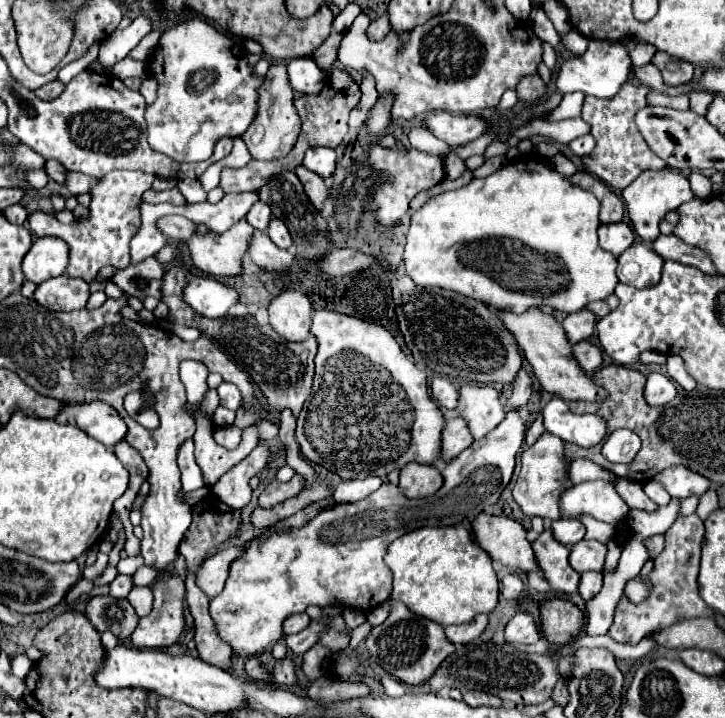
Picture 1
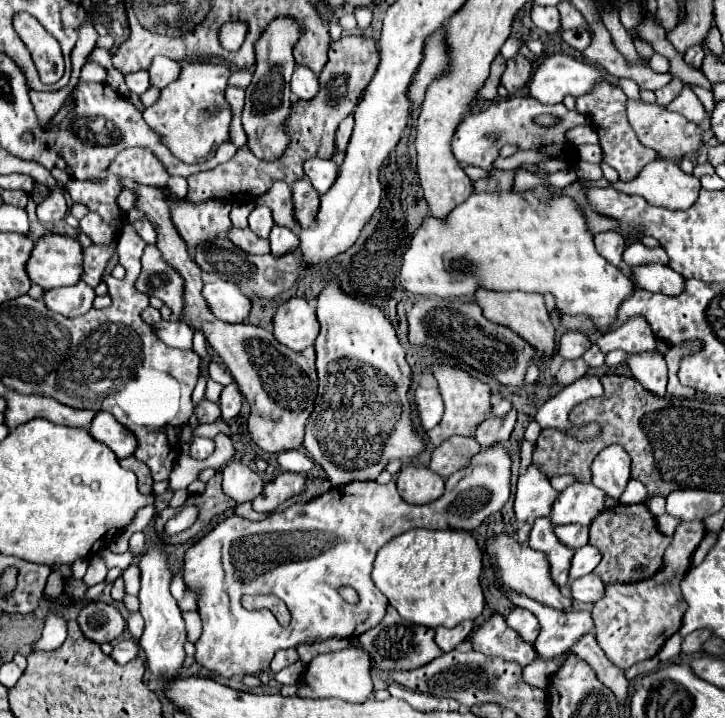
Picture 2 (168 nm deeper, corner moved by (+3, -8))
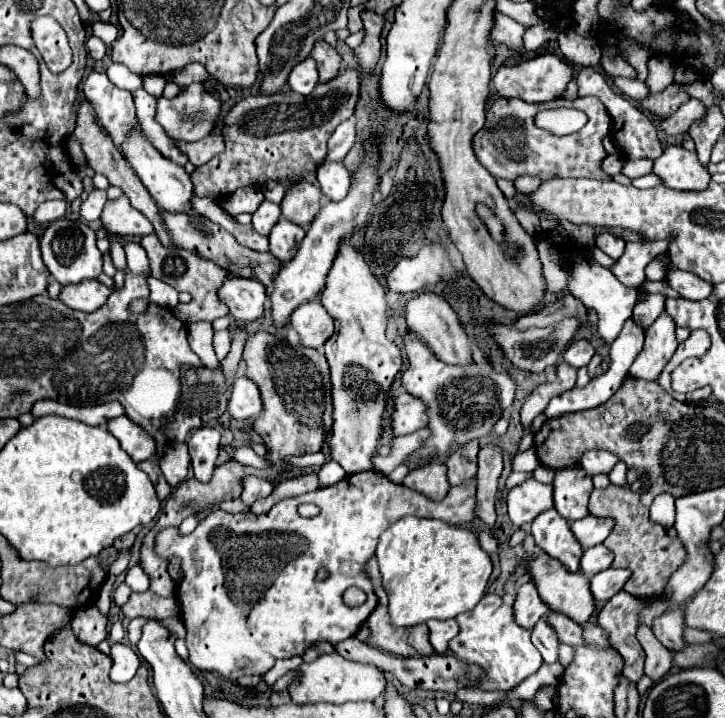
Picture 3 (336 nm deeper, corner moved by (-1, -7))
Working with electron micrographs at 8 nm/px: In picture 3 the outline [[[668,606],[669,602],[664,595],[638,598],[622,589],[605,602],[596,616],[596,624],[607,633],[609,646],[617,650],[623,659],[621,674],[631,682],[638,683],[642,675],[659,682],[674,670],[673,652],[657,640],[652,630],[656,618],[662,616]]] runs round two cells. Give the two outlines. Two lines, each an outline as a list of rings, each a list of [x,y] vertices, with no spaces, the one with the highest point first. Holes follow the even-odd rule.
[[[622,589],[610,598],[608,602],[605,602],[604,607],[596,616],[596,624],[601,630],[605,630],[605,633],[607,633],[609,646],[617,650],[623,659],[621,674],[631,682],[638,683],[642,675],[645,675],[646,655],[638,641],[637,630],[640,629],[641,625],[646,625],[652,629],[656,618],[662,616],[668,606],[669,602],[664,598],[664,595],[638,598],[638,596],[632,596],[632,594]]]
[[[641,625],[637,630],[637,638],[645,652],[645,675],[659,682],[674,670],[673,652],[664,647],[654,636],[653,630]]]

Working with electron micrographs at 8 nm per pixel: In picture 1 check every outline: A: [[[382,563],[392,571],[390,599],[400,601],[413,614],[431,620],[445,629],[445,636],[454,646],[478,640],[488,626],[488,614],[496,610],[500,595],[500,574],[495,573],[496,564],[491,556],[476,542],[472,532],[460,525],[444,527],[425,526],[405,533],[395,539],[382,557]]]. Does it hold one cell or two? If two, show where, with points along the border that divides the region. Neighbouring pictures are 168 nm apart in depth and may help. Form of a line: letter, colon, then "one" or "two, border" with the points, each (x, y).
A: two, border (487, 614), (477, 614), (468, 622), (449, 624), (443, 627)

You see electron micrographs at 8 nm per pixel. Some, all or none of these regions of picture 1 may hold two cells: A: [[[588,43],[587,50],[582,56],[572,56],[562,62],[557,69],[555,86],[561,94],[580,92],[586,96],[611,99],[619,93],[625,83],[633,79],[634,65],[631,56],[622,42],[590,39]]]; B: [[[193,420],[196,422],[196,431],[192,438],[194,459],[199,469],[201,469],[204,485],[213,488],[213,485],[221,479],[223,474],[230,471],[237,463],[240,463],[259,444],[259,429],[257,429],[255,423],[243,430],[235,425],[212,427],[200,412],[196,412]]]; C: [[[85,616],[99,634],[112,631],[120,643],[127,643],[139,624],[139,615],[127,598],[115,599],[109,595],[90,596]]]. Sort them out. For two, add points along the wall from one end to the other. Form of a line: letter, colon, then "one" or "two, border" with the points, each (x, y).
A: one
B: two, border (213, 427), (213, 438), (224, 448), (230, 449), (238, 444), (242, 430)
C: one

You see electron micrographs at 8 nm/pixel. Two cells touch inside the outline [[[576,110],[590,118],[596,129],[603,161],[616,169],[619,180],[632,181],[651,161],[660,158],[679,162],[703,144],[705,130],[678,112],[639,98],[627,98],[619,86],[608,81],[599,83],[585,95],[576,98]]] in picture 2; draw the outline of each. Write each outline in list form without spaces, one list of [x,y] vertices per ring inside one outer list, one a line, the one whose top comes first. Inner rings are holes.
[[[608,81],[599,83],[585,95],[576,98],[576,110],[590,118],[591,126],[596,129],[599,137],[599,146],[603,154],[603,161],[616,169],[619,180],[632,181],[651,161],[658,158],[656,151],[639,142],[634,128],[630,126],[626,111],[627,97],[619,86],[610,85]]]
[[[627,98],[627,118],[639,142],[656,151],[660,158],[679,162],[688,153],[697,151],[703,144],[705,130],[678,112],[669,111],[657,103],[647,103],[639,98]]]

